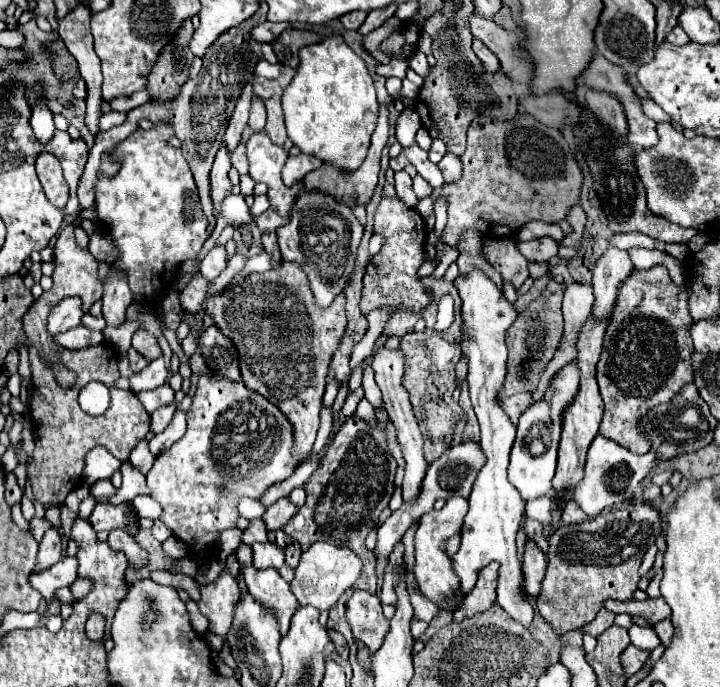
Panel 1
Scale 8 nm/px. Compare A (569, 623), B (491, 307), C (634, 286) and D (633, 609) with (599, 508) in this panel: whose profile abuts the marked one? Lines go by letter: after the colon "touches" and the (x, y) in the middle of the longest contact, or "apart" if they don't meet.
A: touches (608, 511)
B: apart
C: touches (622, 445)
D: apart

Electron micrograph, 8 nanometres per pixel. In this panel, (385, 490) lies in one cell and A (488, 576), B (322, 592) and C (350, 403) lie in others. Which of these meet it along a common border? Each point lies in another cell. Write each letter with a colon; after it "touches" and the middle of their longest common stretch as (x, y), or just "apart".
A: apart
B: touches (345, 547)
C: touches (342, 425)

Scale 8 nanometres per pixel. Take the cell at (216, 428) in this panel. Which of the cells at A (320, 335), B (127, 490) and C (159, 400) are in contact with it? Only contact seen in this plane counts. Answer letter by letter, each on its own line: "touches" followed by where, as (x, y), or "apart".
A: touches (280, 410)
B: touches (147, 485)
C: apart

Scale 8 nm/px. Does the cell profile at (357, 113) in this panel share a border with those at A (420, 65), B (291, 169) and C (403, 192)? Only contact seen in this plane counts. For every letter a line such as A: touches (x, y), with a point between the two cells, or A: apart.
A: apart
B: touches (313, 155)
C: apart

